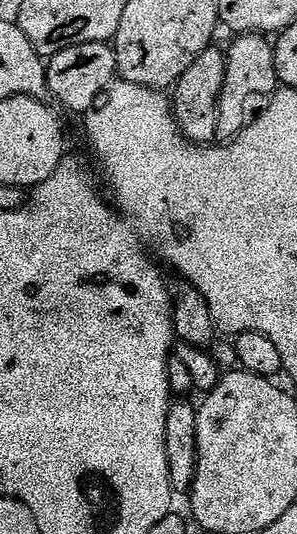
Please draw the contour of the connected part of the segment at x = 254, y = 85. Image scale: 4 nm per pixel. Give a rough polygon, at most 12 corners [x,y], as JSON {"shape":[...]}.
{"shape":[[232,38],[217,136],[245,128],[245,108],[277,92],[274,42]]}

